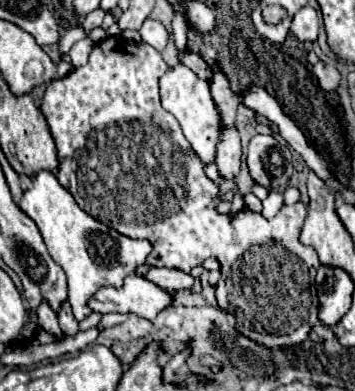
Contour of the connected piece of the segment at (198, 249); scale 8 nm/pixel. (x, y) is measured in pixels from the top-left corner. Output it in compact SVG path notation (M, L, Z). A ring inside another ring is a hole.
M109 36L93 48L85 66L75 68L65 78L53 80L41 100L41 112L47 118L57 146L57 178L87 214L115 228L123 236L149 240L153 246L147 260L149 266L167 266L189 272L205 258L219 260L221 278L227 278L229 290L225 296L217 296L217 304L221 310L237 318L235 328L239 334L271 350L301 344L319 320L319 298L315 288L319 256L311 246L299 242L299 230L307 206L303 202L283 206L273 220L267 220L249 208L243 208L235 216L219 214L219 186L205 176L203 162L195 156L191 144L187 144L179 122L161 106L157 82L167 68L169 66L163 62L161 54L149 44L135 44L121 36Z

